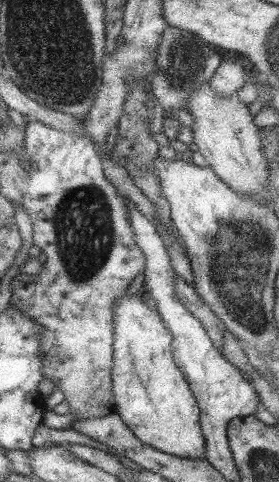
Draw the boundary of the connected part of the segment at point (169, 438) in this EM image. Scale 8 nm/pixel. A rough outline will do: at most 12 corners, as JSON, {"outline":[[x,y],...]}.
{"outline":[[113,302],[115,413],[145,445],[204,459],[171,332]]}

